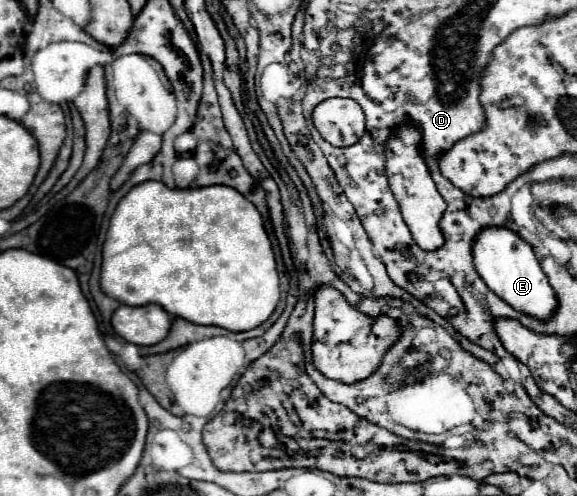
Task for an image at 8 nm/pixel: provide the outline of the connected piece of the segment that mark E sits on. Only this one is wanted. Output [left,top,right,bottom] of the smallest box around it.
[473,227,557,319]

